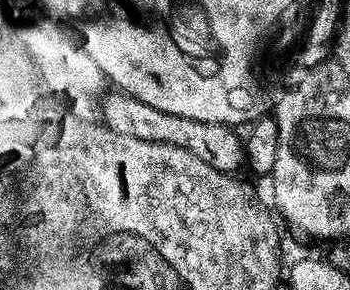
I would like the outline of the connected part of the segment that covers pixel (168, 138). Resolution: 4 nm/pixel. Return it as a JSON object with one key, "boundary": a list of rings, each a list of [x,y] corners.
{"boundary":[[[116,89],[101,99],[100,122],[114,133],[123,133],[123,137],[139,137],[139,141],[155,141],[163,145],[175,145],[185,149],[199,161],[205,161],[219,171],[237,173],[243,167],[243,143],[232,126],[211,121],[195,121],[191,117],[183,117],[175,113],[167,113],[163,109],[155,109],[155,105],[147,105],[147,101],[139,101],[135,97]]]}

